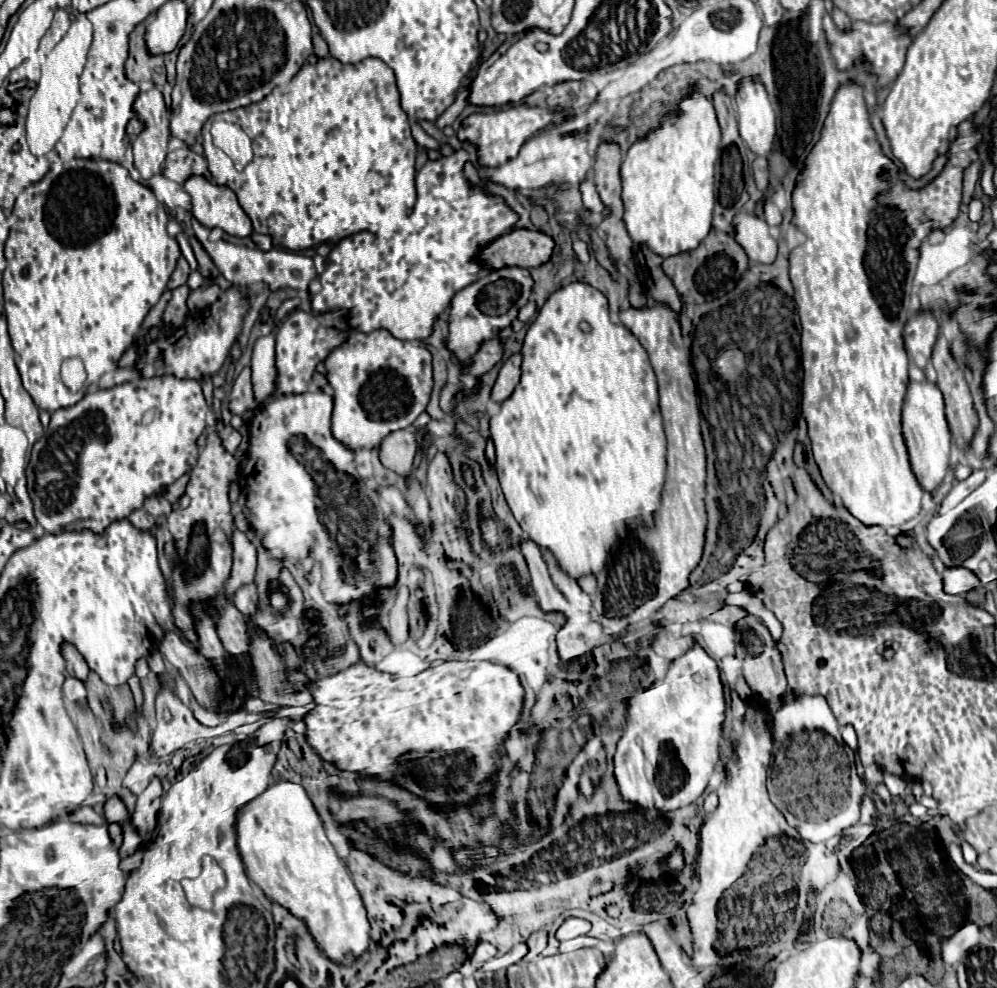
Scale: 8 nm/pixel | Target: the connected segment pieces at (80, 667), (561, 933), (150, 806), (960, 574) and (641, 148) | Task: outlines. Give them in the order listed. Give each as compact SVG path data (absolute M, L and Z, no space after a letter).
M62 643L62 657L66 661L66 671L68 675L72 677L78 677L78 679L86 679L88 677L88 663L84 661L84 657L78 653L78 649L70 643Z
M566 919L560 929L556 931L556 939L558 941L566 941L566 939L574 939L578 935L586 935L590 931L590 923L586 919Z
M158 777L150 781L150 785L138 795L136 811L132 815L132 825L146 835L157 826L158 807L160 807L160 795L162 795L162 783Z
M948 567L942 571L942 583L946 593L960 595L976 589L980 585L980 579L976 579L976 575L964 567Z
M694 83L688 87L688 93L682 95L676 113L664 115L658 127L654 127L646 137L630 145L620 173L624 187L622 189L624 223L628 235L636 243L646 243L652 251L656 251L662 257L678 255L680 251L692 251L700 245L700 241L708 235L712 227L710 213L717 201L714 169L716 159L720 157L720 139L722 131L716 119L714 105Z

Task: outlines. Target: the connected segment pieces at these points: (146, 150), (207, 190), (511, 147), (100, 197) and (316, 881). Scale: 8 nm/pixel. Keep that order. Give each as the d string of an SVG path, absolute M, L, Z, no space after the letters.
M158 87L140 91L132 105L134 115L140 119L144 129L134 137L134 165L144 179L150 179L162 171L168 153L168 109Z
M200 175L188 177L182 183L182 189L192 199L192 217L204 227L220 227L236 237L248 237L252 233L252 221L238 205L232 189L216 185Z
M528 105L510 107L498 113L472 113L462 121L462 127L458 129L456 137L460 141L470 141L478 149L478 163L482 167L498 167L506 163L508 159L516 157L520 147L536 131L540 131L540 127L546 127L548 123L556 123L560 115L566 115L566 113L556 113L556 111L550 111L548 107L528 107Z
M70 159L70 161L62 161L58 165L54 165L48 175L44 175L42 181L32 183L30 187L26 187L14 205L14 213L18 217L18 225L14 229L14 233L10 233L8 241L6 241L6 259L8 259L8 267L4 269L4 315L8 319L8 331L12 337L12 345L14 351L18 355L18 371L22 375L22 383L24 389L30 393L30 397L34 399L34 403L40 409L46 409L48 413L54 413L60 407L70 407L74 405L74 395L72 391L64 385L64 381L60 379L60 365L66 359L78 357L84 363L86 369L86 385L92 385L98 381L98 377L106 371L112 371L116 367L116 361L122 357L122 353L134 343L134 337L146 317L146 313L158 303L160 295L164 293L168 279L172 275L172 271L176 269L176 261L182 255L178 241L174 237L168 235L168 223L170 223L170 215L164 207L164 203L160 203L156 199L156 195L142 183L138 183L136 179L130 177L130 173L112 161L92 161L92 159Z
M278 779L236 813L236 845L248 877L264 895L304 919L320 949L336 963L352 963L368 947L370 925L348 867L328 841L302 785Z

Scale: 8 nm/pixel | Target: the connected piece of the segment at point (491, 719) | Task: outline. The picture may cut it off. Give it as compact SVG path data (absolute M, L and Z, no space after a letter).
M446 661L422 671L406 683L396 683L388 673L356 663L336 675L308 681L306 691L312 693L316 703L316 707L304 717L308 725L306 737L322 759L334 763L342 771L368 773L381 781L393 775L396 784L408 787L407 791L410 791L412 781L404 770L405 765L398 764L400 759L424 757L432 751L466 751L470 759L498 755L496 747L506 737L506 731L518 721L524 697L518 675L504 665L490 661Z

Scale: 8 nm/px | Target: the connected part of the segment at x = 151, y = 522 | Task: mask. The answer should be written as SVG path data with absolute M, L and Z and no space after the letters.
M136 509L136 511L128 517L128 521L130 521L136 529L140 529L140 531L152 531L152 529L156 527L156 519L154 519L150 513L146 513L144 509Z

